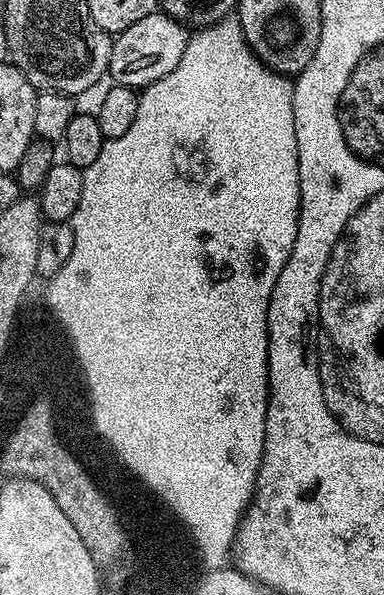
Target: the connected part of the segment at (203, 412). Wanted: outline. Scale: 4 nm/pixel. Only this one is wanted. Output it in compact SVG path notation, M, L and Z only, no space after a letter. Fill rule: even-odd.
M236 19L216 21L213 25L198 28L190 36L187 47L183 51L183 59L179 59L175 71L171 71L171 75L163 75L163 79L146 85L144 89L140 90L139 111L135 111L135 123L131 123L131 128L125 134L108 138L103 143L103 151L99 151L95 163L91 163L83 170L81 178L83 179L83 195L79 195L79 207L71 222L75 235L75 247L71 247L71 259L67 259L67 263L62 267L65 270L64 275L57 273L48 278L49 290L45 293L44 304L48 306L47 309L56 308L58 311L63 311L65 325L73 325L73 327L81 329L79 333L73 333L73 341L78 341L83 346L83 355L89 357L89 382L97 385L97 417L101 421L105 421L105 434L121 448L121 453L126 453L129 456L129 461L133 461L137 465L137 469L142 469L145 477L153 480L153 485L157 485L162 492L168 495L169 501L173 501L178 509L184 511L185 518L191 519L191 524L199 531L204 546L213 548L214 552L219 555L226 548L233 552L233 540L237 537L241 516L245 514L246 507L253 500L253 491L257 488L256 473L261 466L263 447L265 446L265 424L267 423L267 407L269 406L269 332L267 331L269 300L271 299L271 291L295 247L297 220L301 210L299 155L297 154L295 111L293 110L293 81L286 74L278 73L276 69L271 69L261 62L258 54L254 53L252 47L245 41L241 25Z

